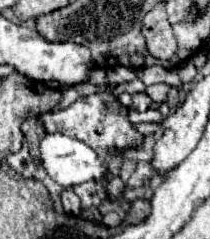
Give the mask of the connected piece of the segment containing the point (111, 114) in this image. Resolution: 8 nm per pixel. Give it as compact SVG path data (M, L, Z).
M107 91L89 95L89 97L81 97L67 109L43 113L41 121L47 129L47 133L61 133L67 137L75 137L75 139L87 143L89 147L93 147L99 153L99 157L105 157L109 149L123 151L127 147L139 147L143 143L143 135L137 133L133 123L127 119L127 109L119 103L117 97L113 97Z

